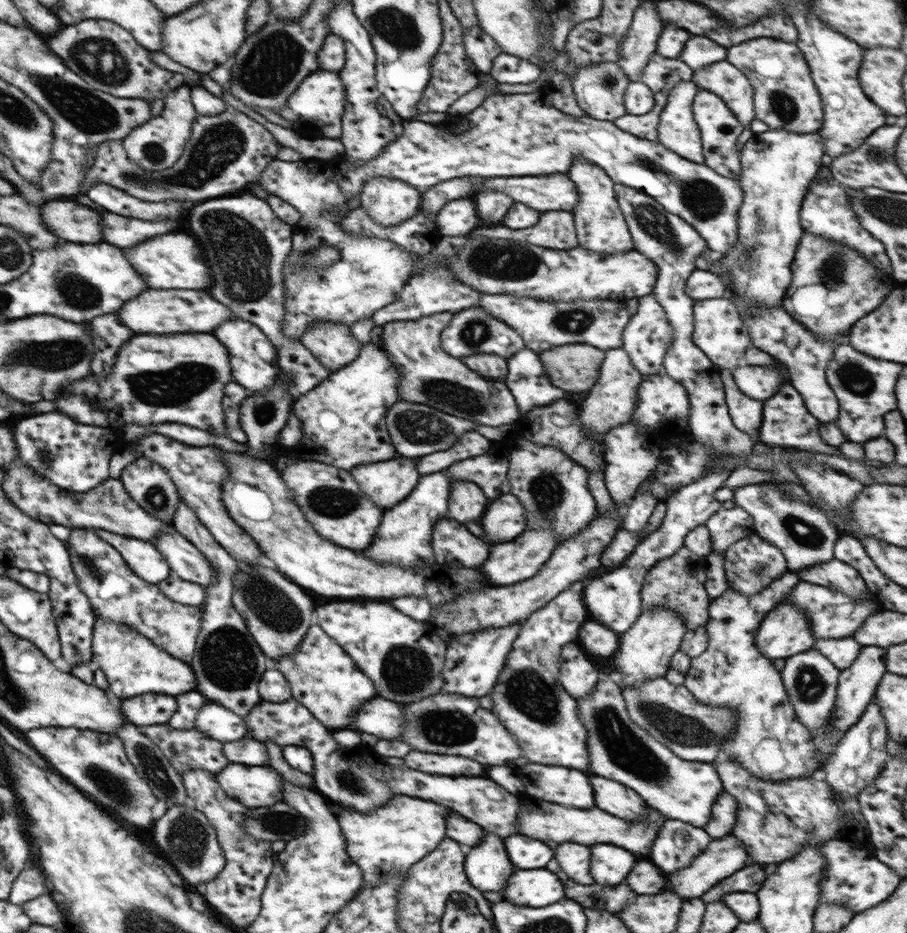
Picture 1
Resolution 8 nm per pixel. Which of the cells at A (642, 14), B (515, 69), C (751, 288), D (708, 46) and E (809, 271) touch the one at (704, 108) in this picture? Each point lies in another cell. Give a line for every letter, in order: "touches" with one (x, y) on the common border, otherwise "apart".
A: apart
B: apart
C: touches (740, 165)
D: apart
E: apart

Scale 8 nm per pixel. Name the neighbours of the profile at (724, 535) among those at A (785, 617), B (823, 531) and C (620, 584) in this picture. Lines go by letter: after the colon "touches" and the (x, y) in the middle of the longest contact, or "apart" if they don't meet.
A: apart
B: touches (749, 515)
C: touches (712, 514)

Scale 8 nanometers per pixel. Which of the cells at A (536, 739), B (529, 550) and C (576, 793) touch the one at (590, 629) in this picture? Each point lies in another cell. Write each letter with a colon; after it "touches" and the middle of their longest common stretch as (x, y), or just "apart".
A: touches (579, 628)
B: apart
C: apart

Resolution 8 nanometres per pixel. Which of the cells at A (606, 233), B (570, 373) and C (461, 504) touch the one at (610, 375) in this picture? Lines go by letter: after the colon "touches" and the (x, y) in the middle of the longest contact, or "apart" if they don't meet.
A: apart
B: touches (599, 370)
C: apart

